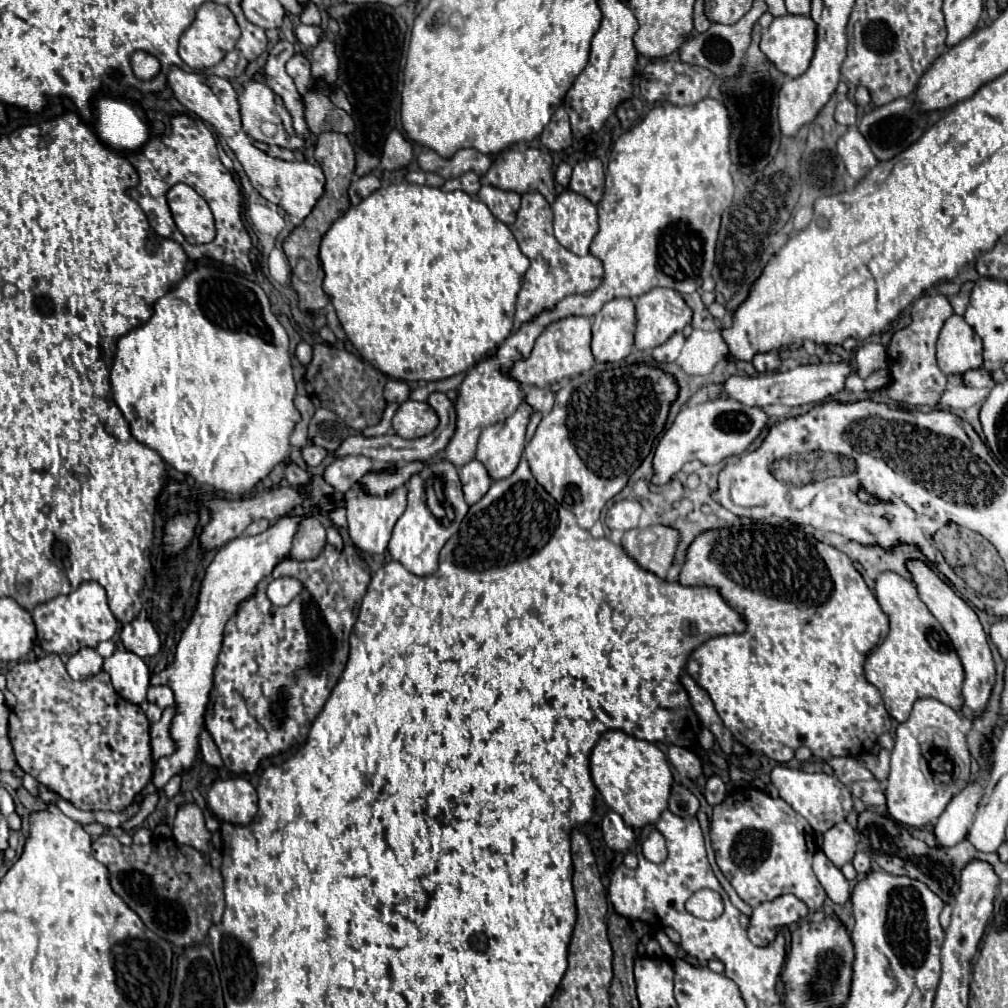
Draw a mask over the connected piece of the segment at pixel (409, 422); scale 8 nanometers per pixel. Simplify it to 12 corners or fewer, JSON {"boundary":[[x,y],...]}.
{"boundary":[[401,403],[393,417],[405,439],[429,435],[439,417],[429,403]]}

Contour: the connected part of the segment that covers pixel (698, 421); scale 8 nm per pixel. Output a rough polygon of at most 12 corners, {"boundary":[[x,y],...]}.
{"boundary":[[715,399],[679,411],[653,453],[653,485],[743,453],[763,409]]}

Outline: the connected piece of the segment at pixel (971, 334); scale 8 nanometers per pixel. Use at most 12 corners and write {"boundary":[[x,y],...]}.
{"boundary":[[951,315],[937,341],[945,375],[983,367],[981,341]]}

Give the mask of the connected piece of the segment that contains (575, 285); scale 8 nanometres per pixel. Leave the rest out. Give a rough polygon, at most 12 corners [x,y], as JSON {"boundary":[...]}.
{"boundary":[[525,193],[511,225],[531,267],[513,333],[603,283],[603,263],[553,235],[551,205]]}

